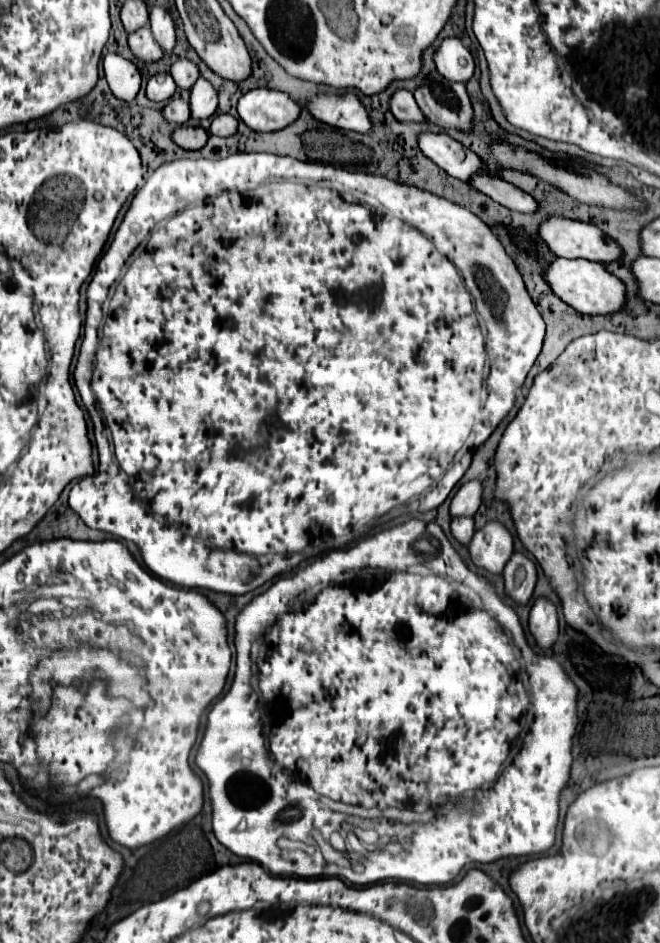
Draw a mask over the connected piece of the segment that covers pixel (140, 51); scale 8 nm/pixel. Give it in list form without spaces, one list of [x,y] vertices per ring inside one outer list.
[[[148,24],[142,26],[142,28],[138,28],[136,32],[128,34],[128,46],[144,62],[156,62],[156,60],[160,60],[164,56],[162,48],[156,44],[156,40],[154,40],[152,30],[150,30]]]

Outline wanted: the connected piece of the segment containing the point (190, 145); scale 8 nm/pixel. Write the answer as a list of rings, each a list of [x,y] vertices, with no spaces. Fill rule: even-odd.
[[[178,126],[174,132],[172,132],[172,140],[180,146],[180,148],[186,148],[186,150],[200,150],[206,140],[208,140],[208,132],[200,126]]]

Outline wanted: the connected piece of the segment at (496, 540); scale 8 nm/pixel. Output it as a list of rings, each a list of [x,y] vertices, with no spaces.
[[[492,520],[480,528],[470,542],[472,562],[492,574],[502,574],[512,550],[512,534],[498,520]]]

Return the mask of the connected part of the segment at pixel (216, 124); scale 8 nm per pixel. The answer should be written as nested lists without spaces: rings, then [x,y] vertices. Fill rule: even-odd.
[[[218,114],[218,116],[214,116],[208,132],[214,136],[232,136],[236,132],[236,126],[238,126],[238,120],[234,116]]]

